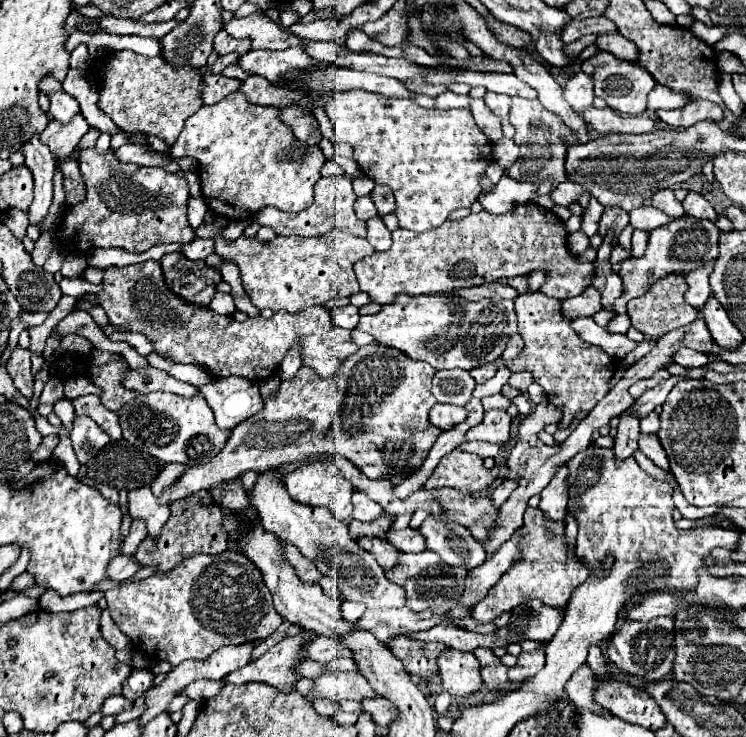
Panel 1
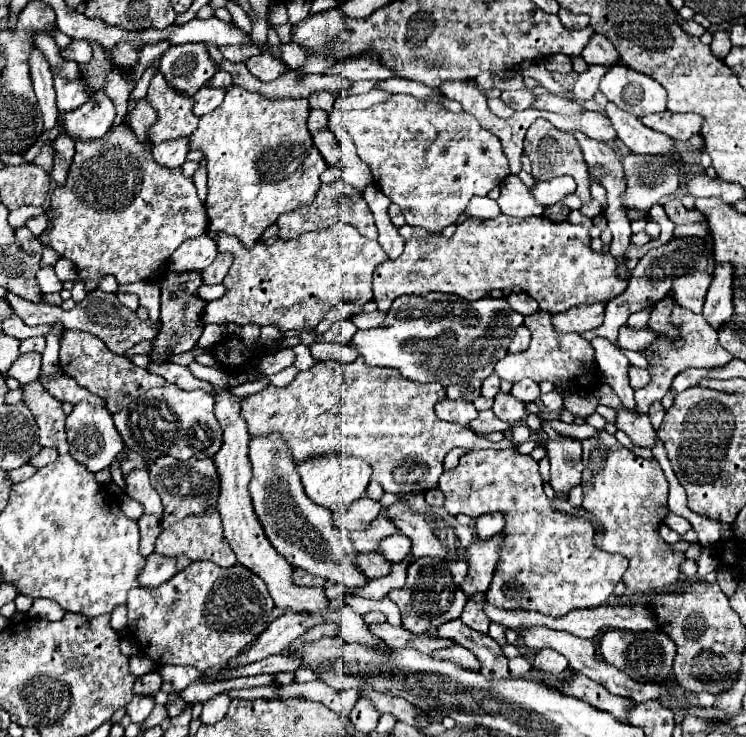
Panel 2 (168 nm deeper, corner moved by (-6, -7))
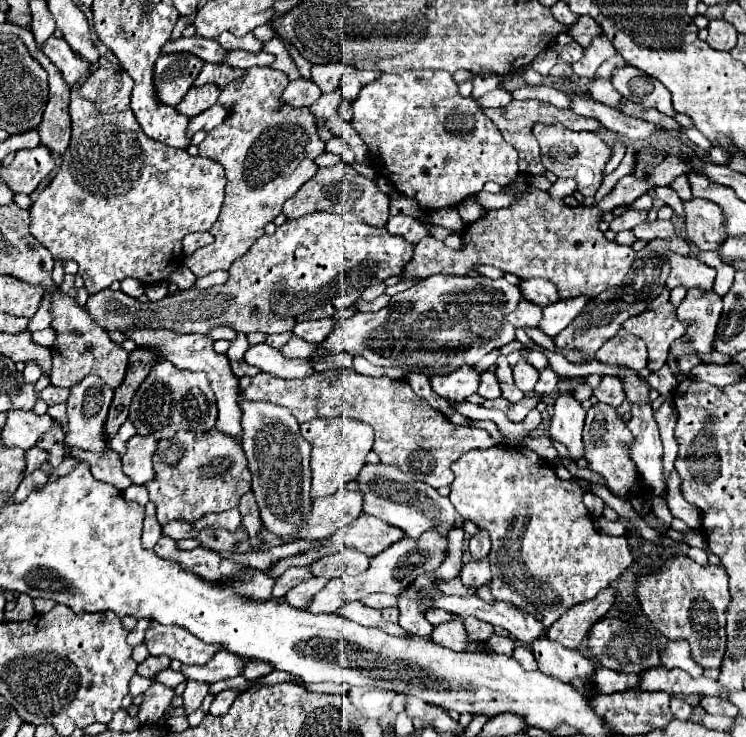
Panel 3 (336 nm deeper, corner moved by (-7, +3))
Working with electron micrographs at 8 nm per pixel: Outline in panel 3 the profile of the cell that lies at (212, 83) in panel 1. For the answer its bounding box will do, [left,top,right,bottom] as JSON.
[176,86,220,116]

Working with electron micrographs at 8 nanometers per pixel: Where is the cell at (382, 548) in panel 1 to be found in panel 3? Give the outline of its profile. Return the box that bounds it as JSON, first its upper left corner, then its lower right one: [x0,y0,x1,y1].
[310,550,370,580]

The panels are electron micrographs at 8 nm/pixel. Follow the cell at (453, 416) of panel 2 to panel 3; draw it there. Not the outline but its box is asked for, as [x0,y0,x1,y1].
[430,364,480,402]

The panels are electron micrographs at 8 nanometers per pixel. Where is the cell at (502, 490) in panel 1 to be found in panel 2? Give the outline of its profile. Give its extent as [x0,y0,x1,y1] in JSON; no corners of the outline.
[475,512,505,538]

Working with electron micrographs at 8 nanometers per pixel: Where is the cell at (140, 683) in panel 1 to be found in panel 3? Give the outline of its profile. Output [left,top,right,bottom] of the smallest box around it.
[138,656,170,678]

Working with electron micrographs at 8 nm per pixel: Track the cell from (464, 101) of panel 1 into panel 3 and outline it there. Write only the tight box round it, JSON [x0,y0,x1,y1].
[340,72,380,100]

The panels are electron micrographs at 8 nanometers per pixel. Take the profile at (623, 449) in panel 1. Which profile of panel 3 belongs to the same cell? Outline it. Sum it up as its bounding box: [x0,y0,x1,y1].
[670,290,722,358]

